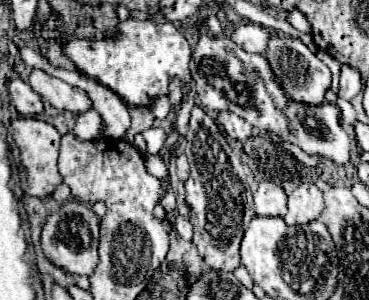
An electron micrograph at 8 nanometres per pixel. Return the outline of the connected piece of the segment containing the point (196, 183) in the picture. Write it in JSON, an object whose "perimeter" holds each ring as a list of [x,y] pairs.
{"perimeter":[[[199,108],[191,110],[189,132],[185,136],[185,156],[191,166],[189,180],[185,182],[187,204],[191,208],[193,242],[211,270],[233,272],[241,266],[239,246],[243,238],[243,210],[249,194],[249,178],[245,162],[231,150],[217,124]]]}

